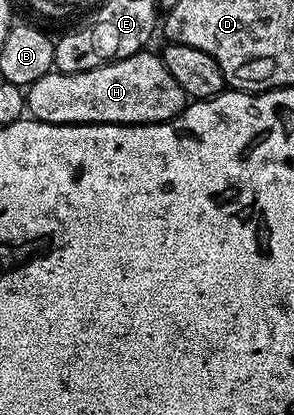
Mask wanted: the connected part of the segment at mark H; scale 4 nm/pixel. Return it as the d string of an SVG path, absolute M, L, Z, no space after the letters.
M140 52L89 72L41 76L26 87L27 114L36 122L60 124L150 124L170 122L188 105L187 93L173 80L158 53Z

